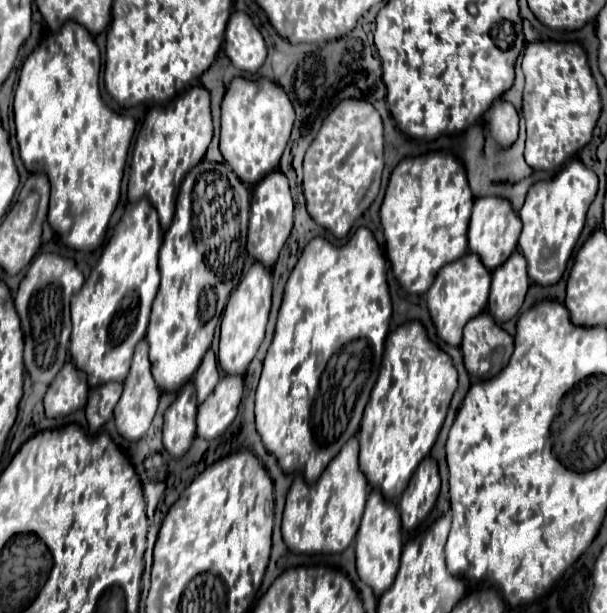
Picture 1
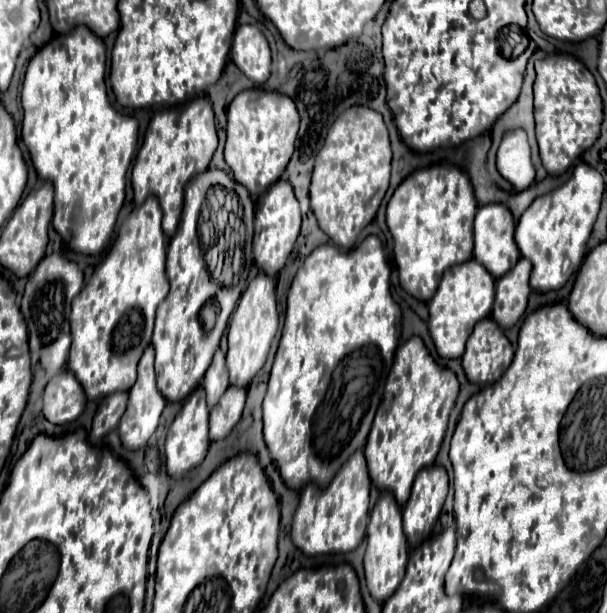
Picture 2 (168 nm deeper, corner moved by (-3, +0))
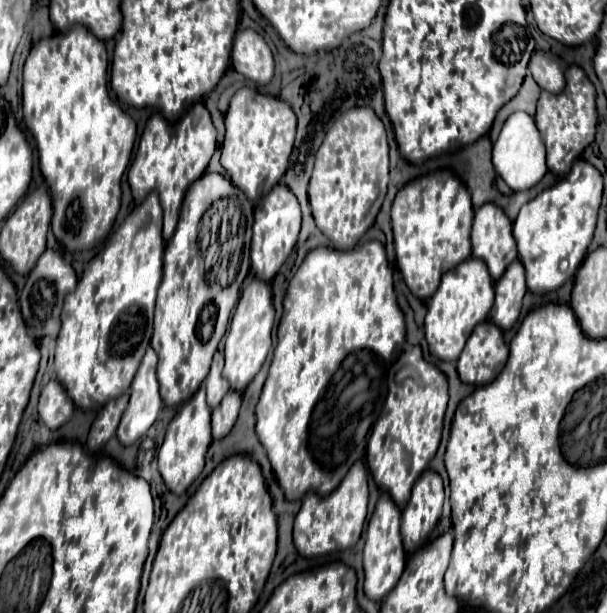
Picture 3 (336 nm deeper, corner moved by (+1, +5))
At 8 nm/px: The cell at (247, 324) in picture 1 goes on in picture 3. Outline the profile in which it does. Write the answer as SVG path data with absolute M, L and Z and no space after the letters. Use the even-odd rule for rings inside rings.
M252 279L250 283L244 285L240 301L236 305L236 311L230 321L230 329L226 335L226 345L224 345L224 377L230 381L230 389L234 391L244 391L246 385L254 379L254 375L260 371L262 363L266 361L266 355L272 347L272 325L274 325L274 307L272 307L272 289L266 281L262 279Z

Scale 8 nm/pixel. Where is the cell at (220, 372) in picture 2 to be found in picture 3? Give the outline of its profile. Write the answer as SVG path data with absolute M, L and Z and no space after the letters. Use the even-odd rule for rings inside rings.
M220 351L214 353L214 359L212 359L212 367L210 367L210 373L204 381L206 385L206 395L208 395L208 405L210 407L216 407L222 397L230 391L230 385L228 381L222 377L222 367L224 367L224 357Z

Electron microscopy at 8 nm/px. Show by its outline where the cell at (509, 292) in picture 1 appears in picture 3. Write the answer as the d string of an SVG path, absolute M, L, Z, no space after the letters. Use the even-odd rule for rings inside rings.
M516 259L508 265L504 275L496 281L496 301L492 305L490 317L500 329L506 331L518 321L524 293L526 293L524 265Z

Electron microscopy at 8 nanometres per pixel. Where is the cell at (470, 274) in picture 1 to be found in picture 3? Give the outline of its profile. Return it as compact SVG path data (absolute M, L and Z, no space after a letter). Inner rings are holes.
M470 257L460 265L456 265L454 269L446 271L442 275L438 291L428 301L424 331L426 331L430 353L444 361L456 361L472 329L488 317L492 303L494 303L494 281L488 275L486 263L482 259Z

